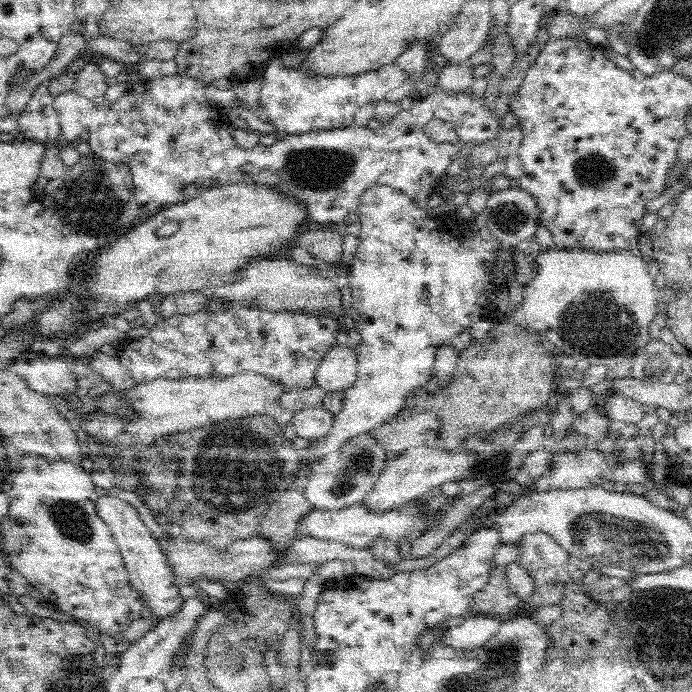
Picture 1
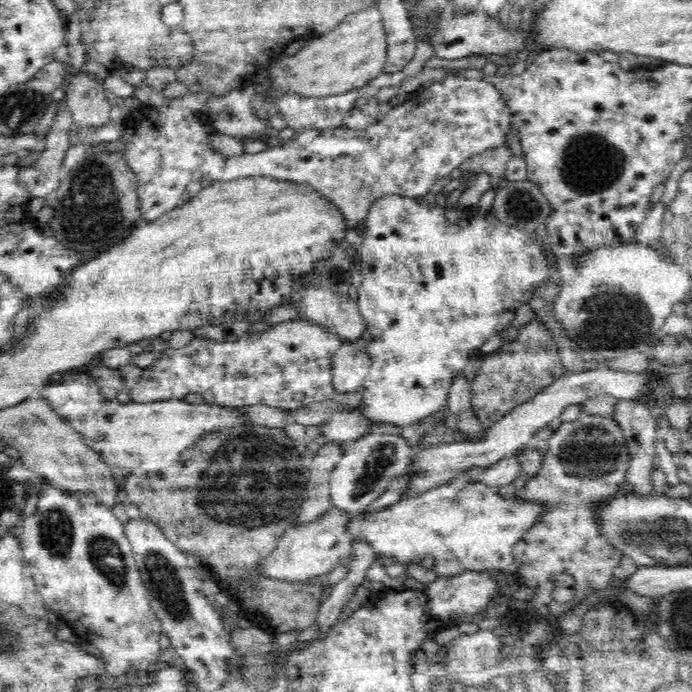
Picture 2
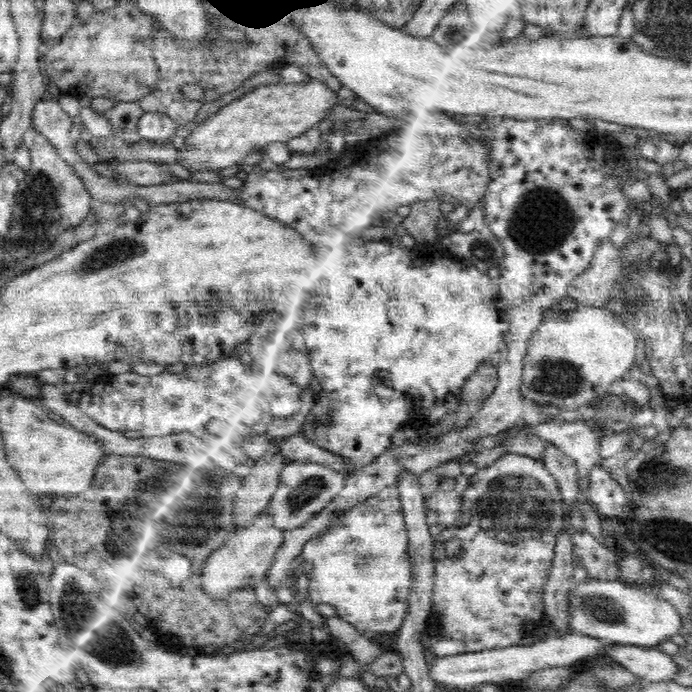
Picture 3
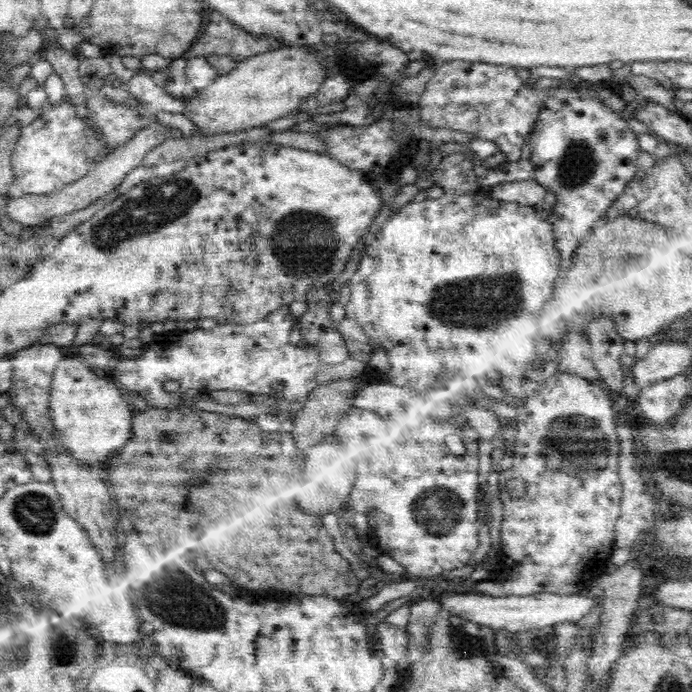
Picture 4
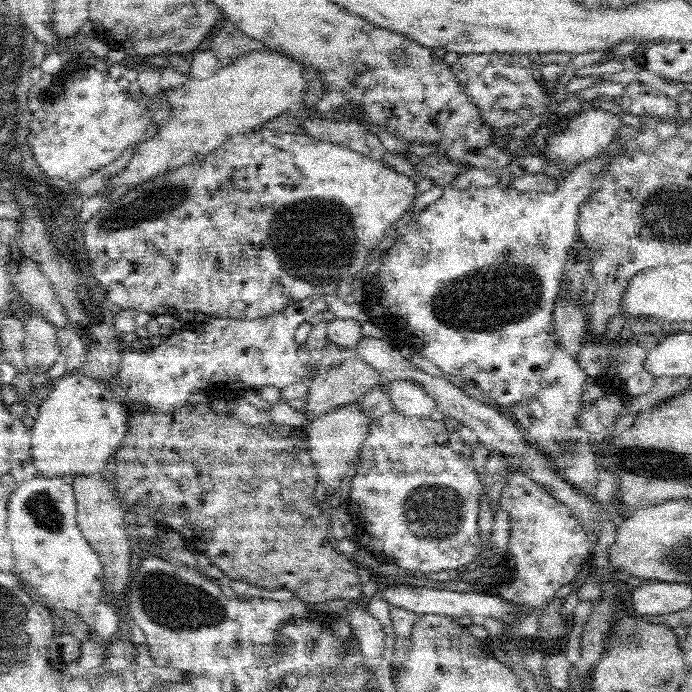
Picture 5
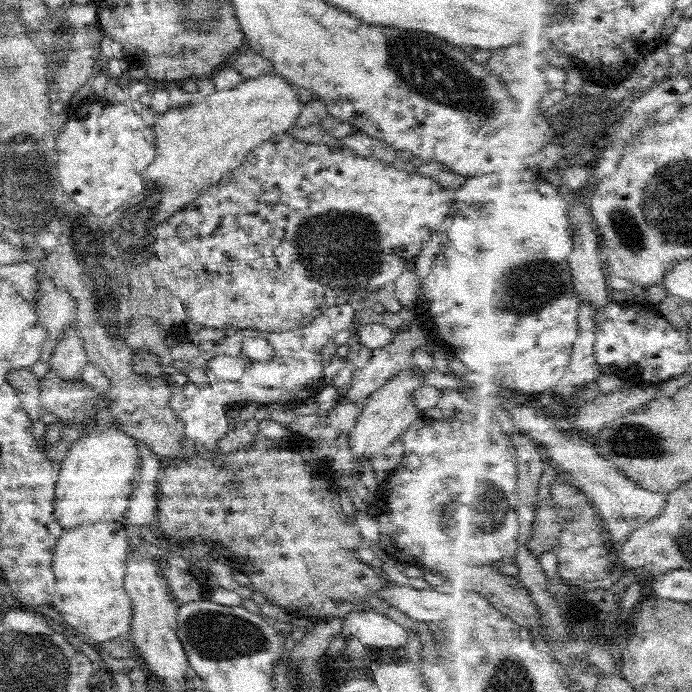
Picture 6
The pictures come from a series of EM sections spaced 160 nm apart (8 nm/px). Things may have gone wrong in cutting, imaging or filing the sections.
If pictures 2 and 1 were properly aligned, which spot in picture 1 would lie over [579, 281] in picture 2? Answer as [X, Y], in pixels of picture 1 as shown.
[572, 284]

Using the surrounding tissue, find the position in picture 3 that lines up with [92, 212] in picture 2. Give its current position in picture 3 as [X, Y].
[39, 233]

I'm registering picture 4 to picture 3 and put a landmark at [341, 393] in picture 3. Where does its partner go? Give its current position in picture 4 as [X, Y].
[386, 349]

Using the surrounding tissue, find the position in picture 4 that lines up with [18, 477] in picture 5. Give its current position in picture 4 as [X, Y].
[12, 480]

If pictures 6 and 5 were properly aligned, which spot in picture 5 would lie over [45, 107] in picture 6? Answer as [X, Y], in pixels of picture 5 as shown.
[22, 65]

